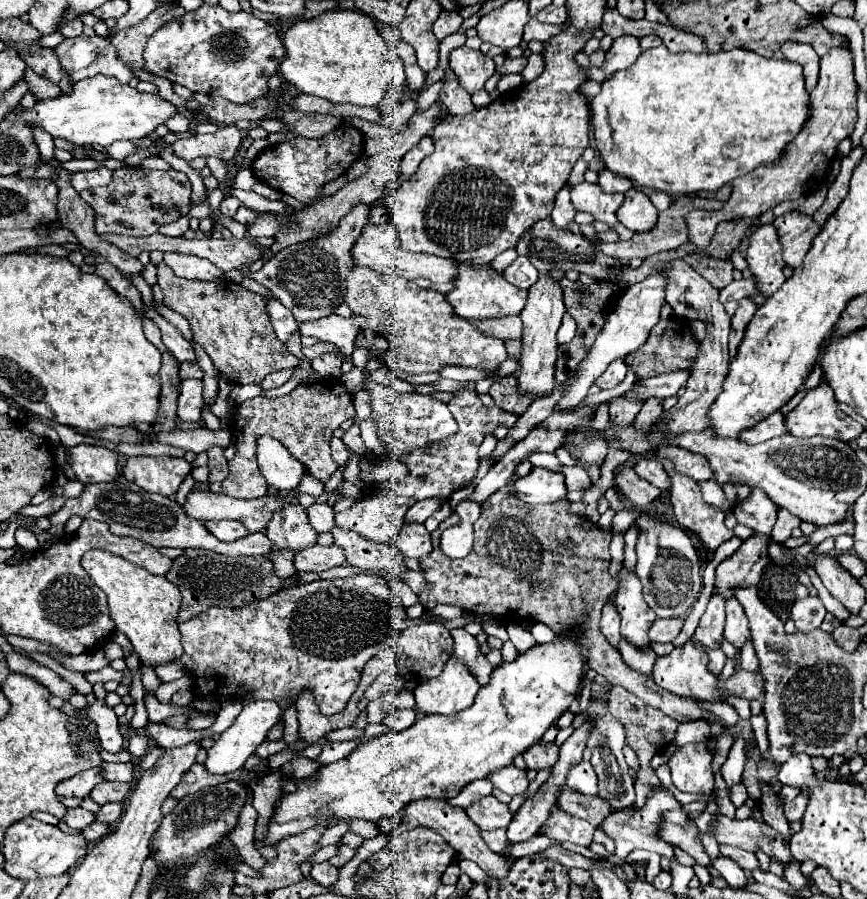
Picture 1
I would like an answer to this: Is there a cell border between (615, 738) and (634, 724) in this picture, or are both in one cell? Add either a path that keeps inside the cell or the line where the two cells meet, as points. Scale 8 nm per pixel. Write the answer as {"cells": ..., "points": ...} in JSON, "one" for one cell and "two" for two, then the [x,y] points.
{"cells":"two","points":[[607,708],[615,718],[618,718],[623,723],[623,726],[626,730],[626,745]]}

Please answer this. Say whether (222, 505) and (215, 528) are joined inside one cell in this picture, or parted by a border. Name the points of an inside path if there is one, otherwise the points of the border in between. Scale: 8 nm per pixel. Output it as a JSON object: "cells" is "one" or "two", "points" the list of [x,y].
{"cells":"two","points":[[201,521],[209,521],[212,519],[236,520],[241,522],[241,524],[245,526],[245,528],[250,533]]}

